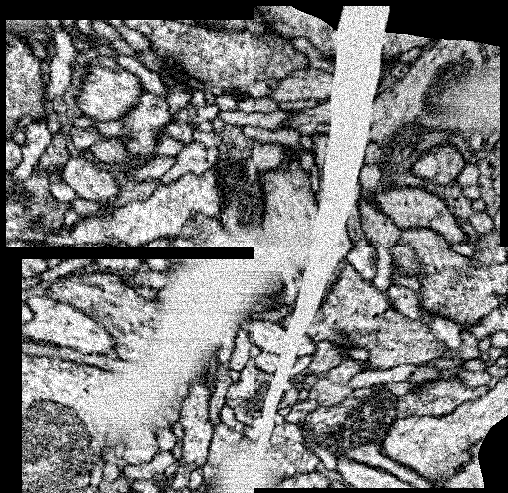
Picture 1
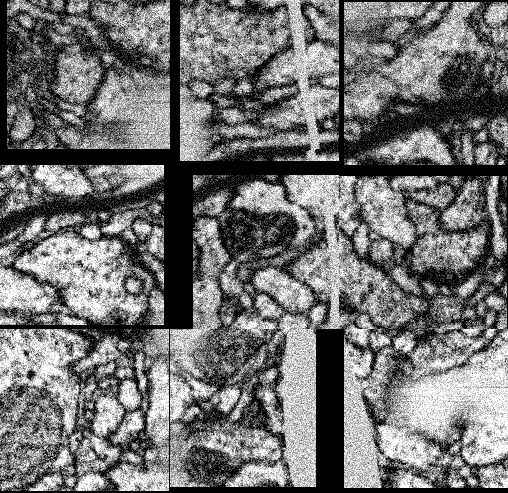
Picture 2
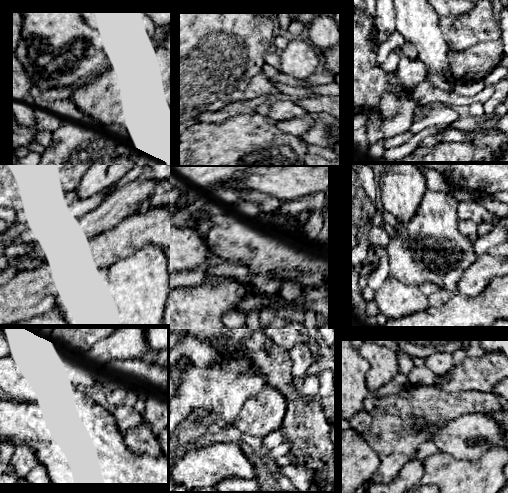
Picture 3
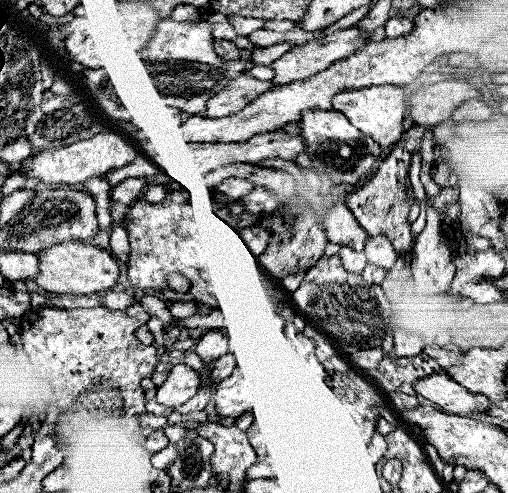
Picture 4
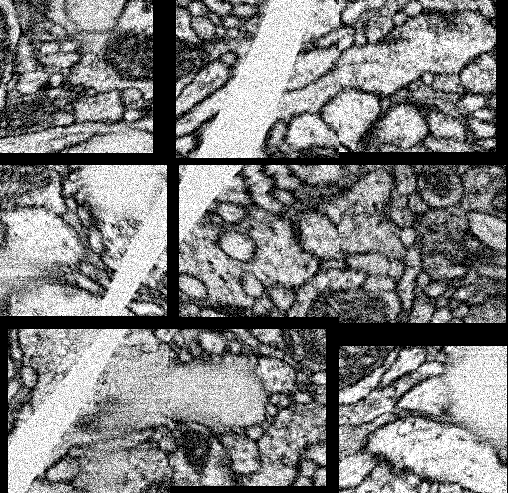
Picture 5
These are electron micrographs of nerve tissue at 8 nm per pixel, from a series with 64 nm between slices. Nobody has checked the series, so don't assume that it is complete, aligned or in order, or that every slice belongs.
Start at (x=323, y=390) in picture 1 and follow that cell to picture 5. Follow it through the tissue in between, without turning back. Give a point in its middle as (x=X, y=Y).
(x=411, y=359)

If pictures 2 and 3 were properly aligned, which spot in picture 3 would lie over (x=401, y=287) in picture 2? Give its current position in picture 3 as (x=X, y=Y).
(x=420, y=91)

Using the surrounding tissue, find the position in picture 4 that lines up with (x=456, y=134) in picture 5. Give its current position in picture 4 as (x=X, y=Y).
(x=473, y=112)

